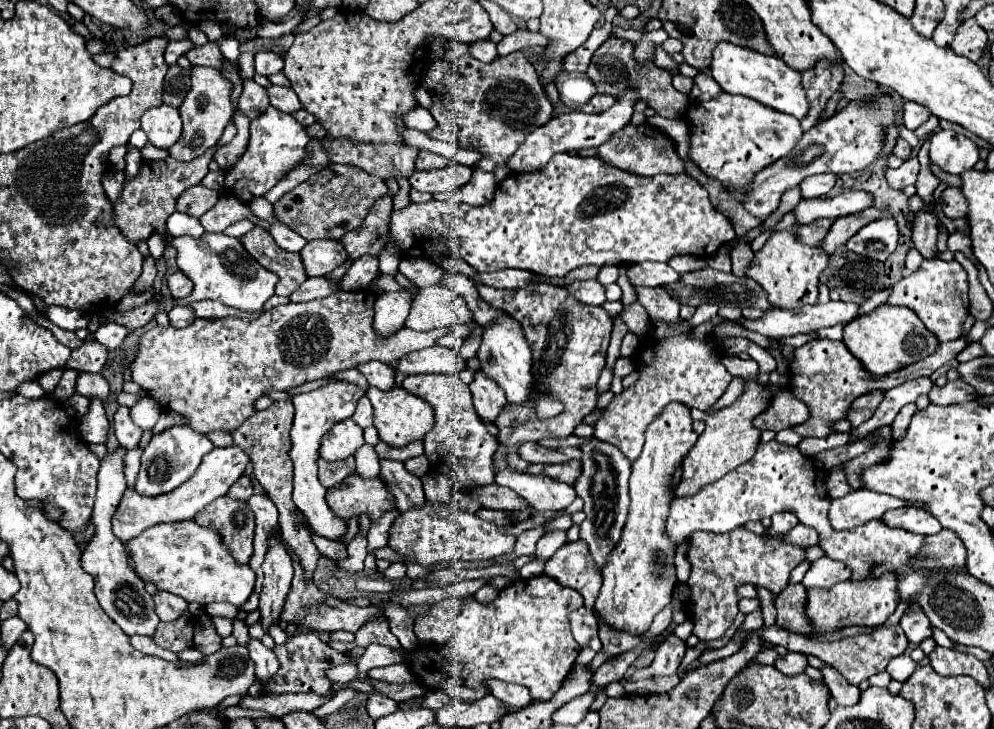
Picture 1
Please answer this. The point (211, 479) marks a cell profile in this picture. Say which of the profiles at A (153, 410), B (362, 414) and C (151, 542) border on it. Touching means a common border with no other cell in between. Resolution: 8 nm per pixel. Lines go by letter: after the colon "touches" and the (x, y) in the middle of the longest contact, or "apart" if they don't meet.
A: apart
B: apart
C: touches (160, 523)

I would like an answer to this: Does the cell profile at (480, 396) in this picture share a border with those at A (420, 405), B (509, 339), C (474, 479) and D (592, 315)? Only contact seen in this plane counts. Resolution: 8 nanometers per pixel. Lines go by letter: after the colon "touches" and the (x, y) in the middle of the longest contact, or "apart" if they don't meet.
A: apart
B: touches (495, 382)
C: touches (473, 404)
D: touches (499, 412)

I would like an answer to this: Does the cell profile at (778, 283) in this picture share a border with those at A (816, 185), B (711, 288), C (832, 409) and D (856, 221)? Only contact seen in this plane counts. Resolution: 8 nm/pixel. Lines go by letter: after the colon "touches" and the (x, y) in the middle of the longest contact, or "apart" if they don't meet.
A: apart
B: touches (763, 289)
C: apart
D: touches (823, 251)

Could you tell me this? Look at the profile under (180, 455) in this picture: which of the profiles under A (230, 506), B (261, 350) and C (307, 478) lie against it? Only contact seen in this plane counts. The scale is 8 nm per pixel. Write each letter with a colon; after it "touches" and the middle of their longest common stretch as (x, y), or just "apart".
A: apart
B: touches (195, 430)
C: apart

